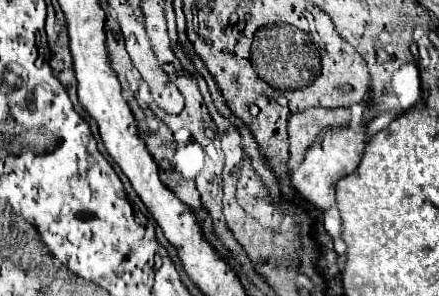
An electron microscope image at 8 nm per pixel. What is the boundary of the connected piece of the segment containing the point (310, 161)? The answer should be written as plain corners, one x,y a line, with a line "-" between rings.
342,127
338,131
324,131
318,137
318,143
314,143
308,151
306,151
306,159
304,163
292,171
290,181
294,191
306,201
310,203
314,209
326,213
334,207
334,187
336,183
346,177
352,175
362,159
362,151
364,151
364,133
366,127

